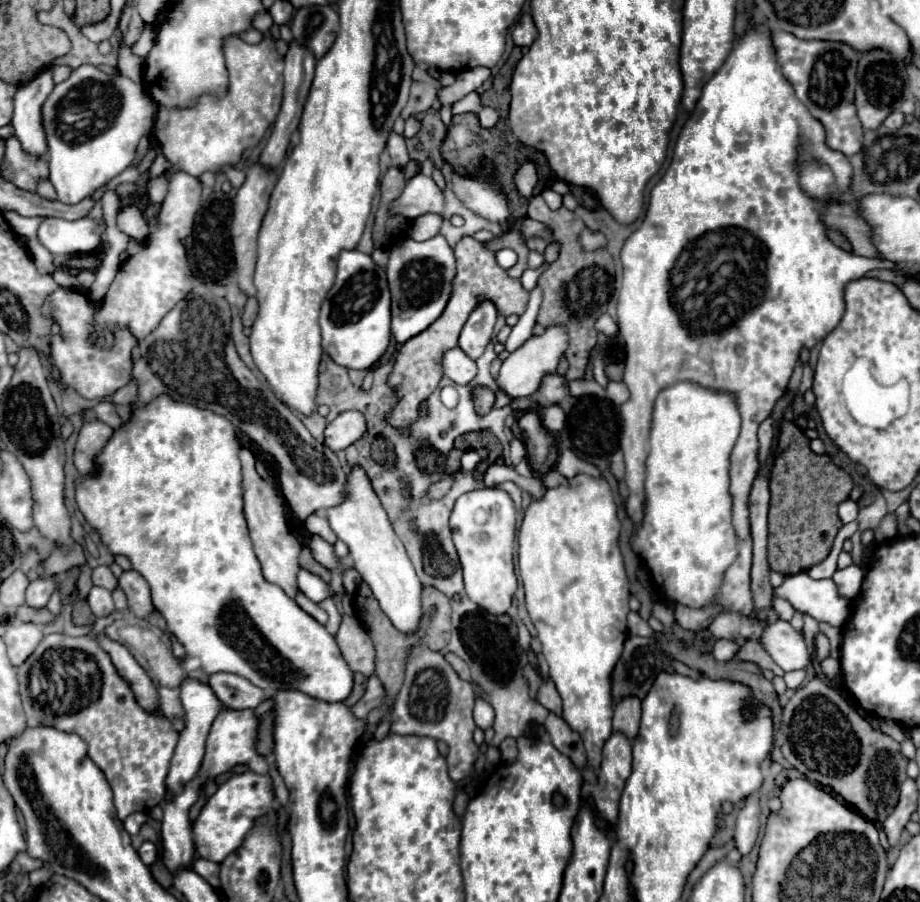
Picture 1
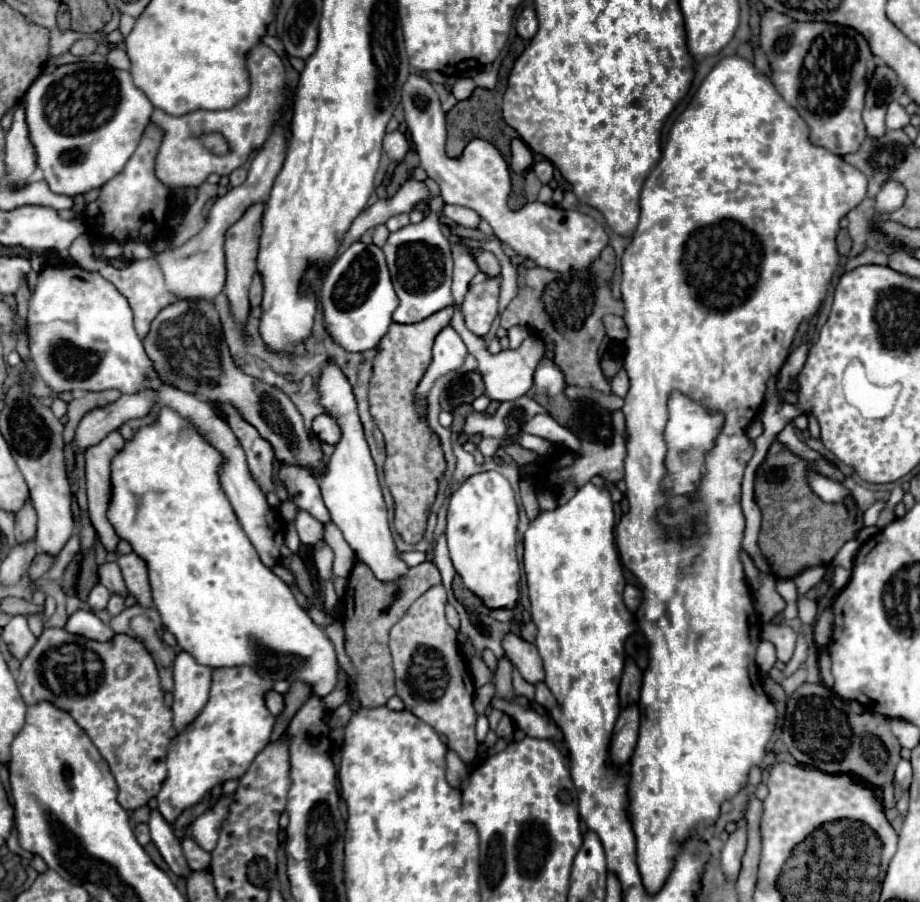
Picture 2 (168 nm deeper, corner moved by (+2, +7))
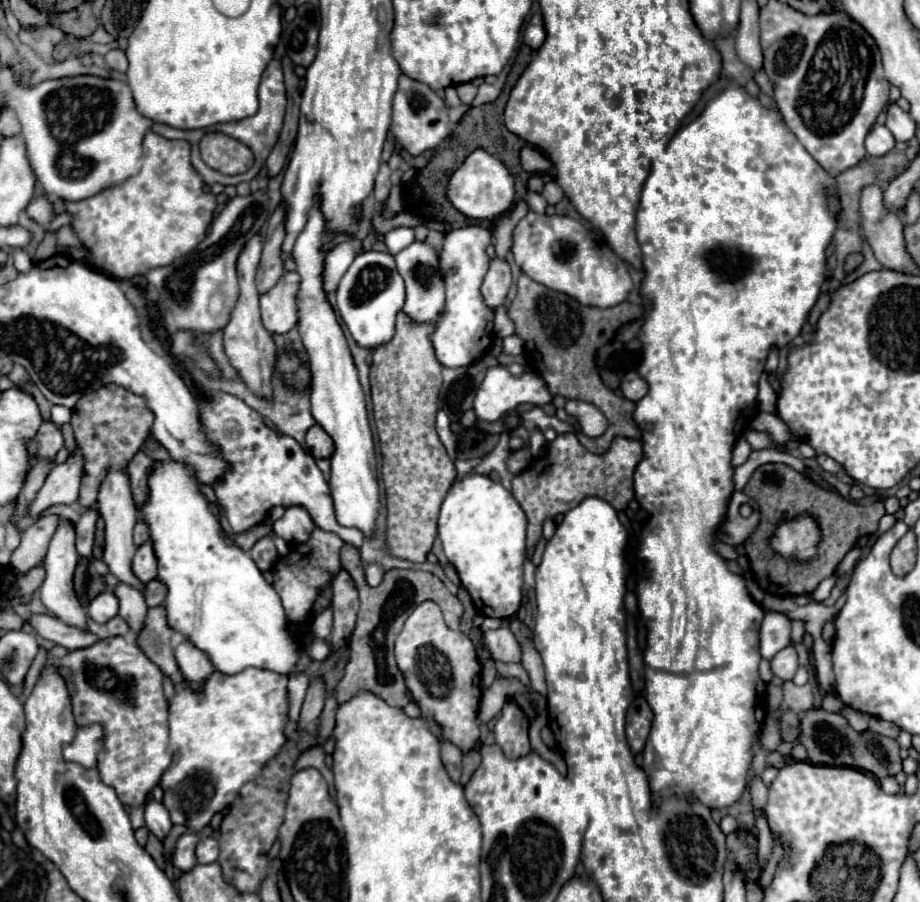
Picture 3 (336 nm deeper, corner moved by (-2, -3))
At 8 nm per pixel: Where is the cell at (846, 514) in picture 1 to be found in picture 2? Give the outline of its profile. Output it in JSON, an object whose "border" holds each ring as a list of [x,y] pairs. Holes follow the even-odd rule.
{"border":[[[809,471],[809,485],[827,503],[843,503],[849,497],[849,489],[841,481],[817,475],[815,471]]]}

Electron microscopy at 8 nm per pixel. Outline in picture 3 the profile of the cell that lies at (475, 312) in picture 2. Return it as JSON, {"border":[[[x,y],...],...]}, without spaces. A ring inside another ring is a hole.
{"border":[[[493,257],[491,265],[489,265],[489,271],[485,275],[483,287],[481,287],[485,303],[491,309],[497,309],[499,305],[505,303],[509,287],[511,287],[511,269],[509,269],[509,263],[505,259]]]}

